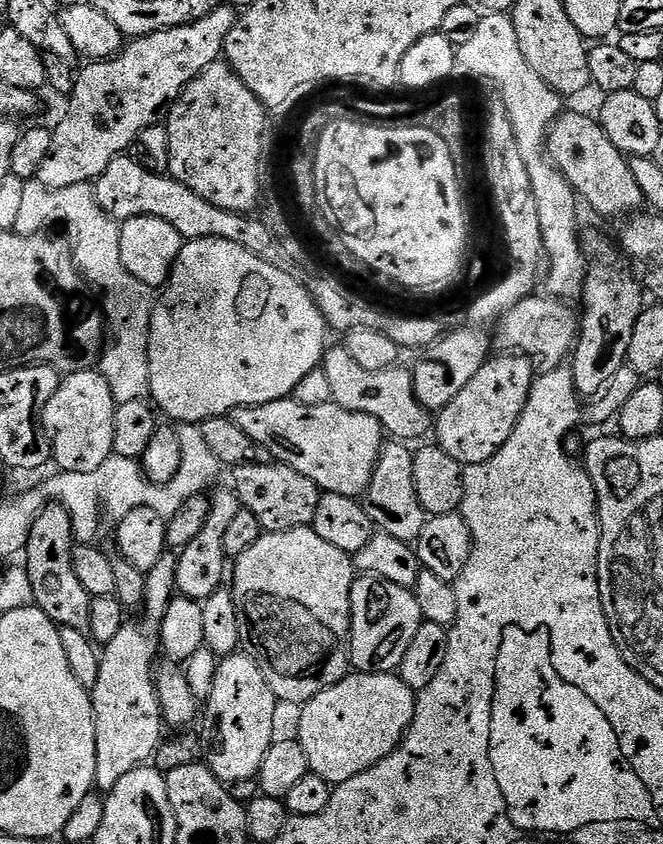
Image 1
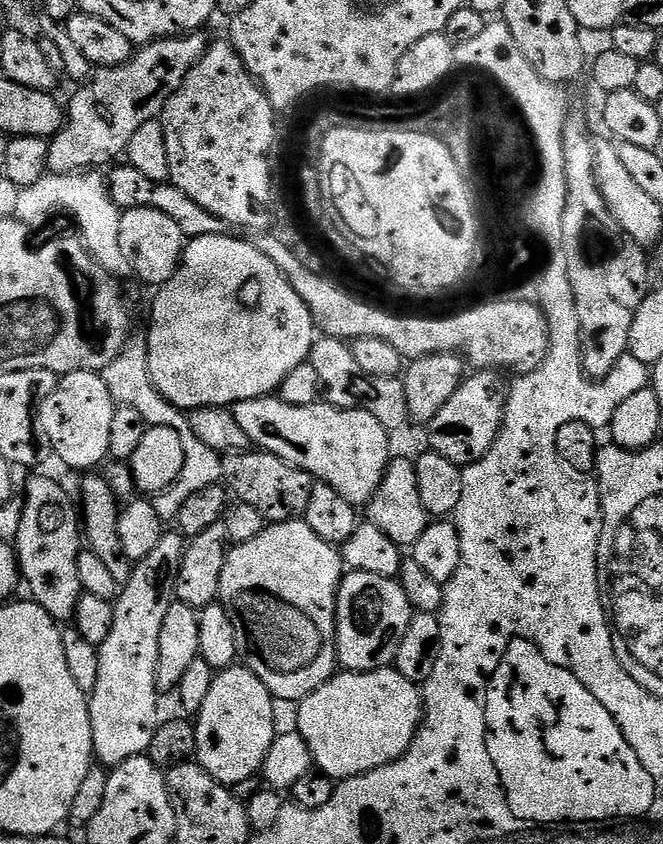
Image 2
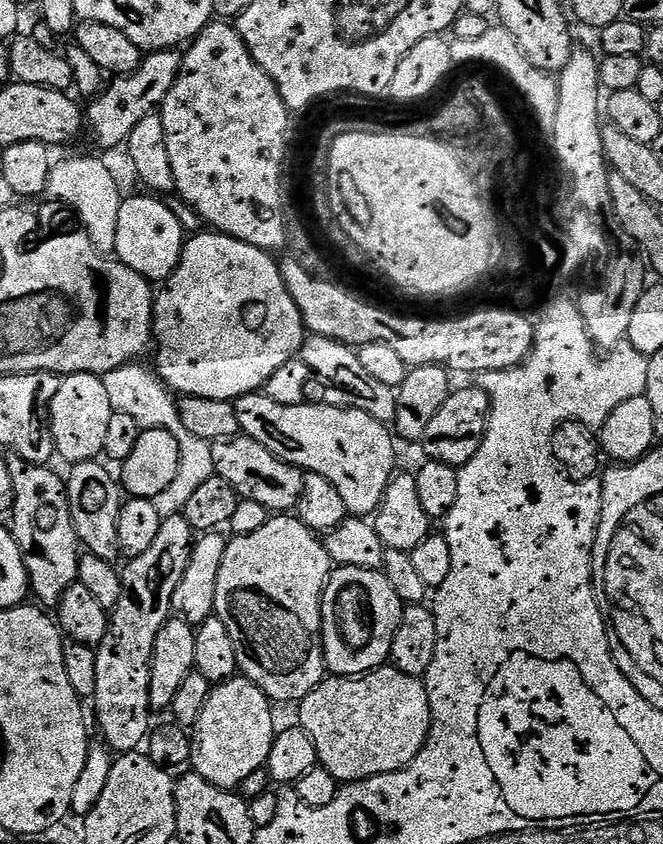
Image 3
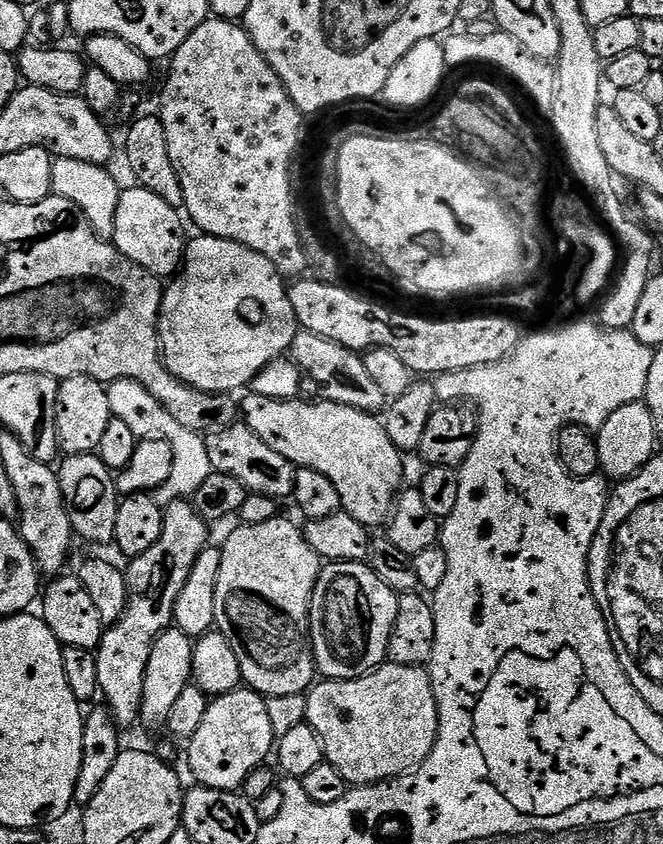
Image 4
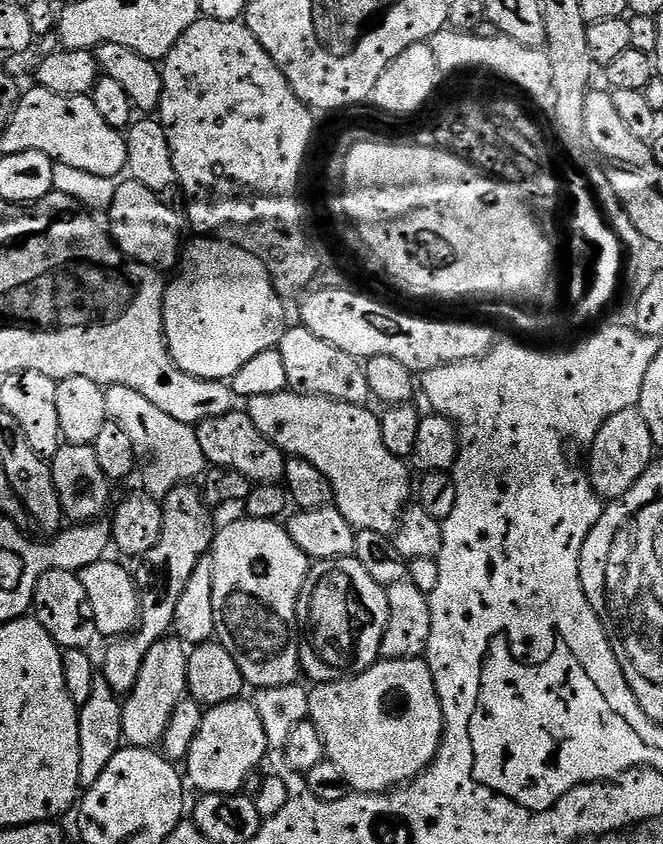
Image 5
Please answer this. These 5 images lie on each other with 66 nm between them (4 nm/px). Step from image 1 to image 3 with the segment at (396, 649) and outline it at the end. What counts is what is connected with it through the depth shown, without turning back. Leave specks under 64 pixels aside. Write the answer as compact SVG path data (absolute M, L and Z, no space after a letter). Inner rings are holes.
M337 567L324 587L324 654L332 676L366 676L389 663L406 605L383 571Z

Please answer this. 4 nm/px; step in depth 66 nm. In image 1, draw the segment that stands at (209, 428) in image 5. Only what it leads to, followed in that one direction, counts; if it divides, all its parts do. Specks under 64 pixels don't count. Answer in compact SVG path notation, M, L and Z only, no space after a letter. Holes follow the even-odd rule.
M268 462L263 464L240 464L231 473L236 497L240 499L241 508L250 510L258 518L264 532L281 532L295 528L307 528L312 523L318 502L321 498L320 488L306 474L298 474L288 464Z

